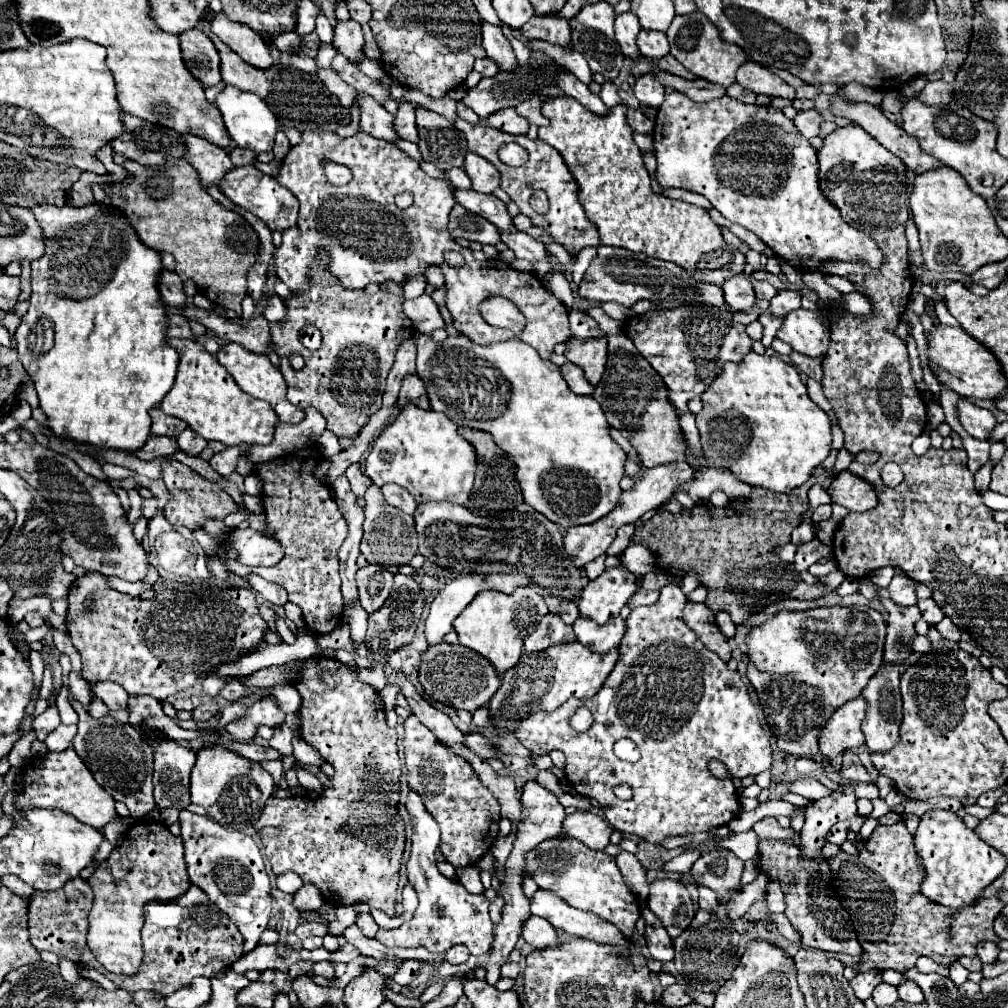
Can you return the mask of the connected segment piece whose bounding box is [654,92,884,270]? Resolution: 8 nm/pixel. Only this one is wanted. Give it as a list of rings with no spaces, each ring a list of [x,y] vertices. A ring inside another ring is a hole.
[[[680,92],[666,94],[654,120],[654,156],[656,180],[664,190],[684,188],[702,194],[726,220],[754,232],[778,258],[784,258],[800,270],[818,268],[826,260],[850,262],[858,258],[874,270],[882,266],[884,256],[878,244],[868,234],[846,224],[838,208],[820,194],[816,182],[816,150],[806,138],[800,138],[792,120],[778,108],[740,104],[730,96],[698,104]]]

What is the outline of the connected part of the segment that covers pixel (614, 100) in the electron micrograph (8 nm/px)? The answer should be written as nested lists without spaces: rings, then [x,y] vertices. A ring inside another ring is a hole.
[[[606,80],[604,82],[604,86],[602,86],[602,92],[600,92],[600,98],[606,102],[606,106],[608,108],[614,108],[614,106],[618,106],[622,100],[620,100],[620,96],[618,96],[618,88],[614,86],[614,82],[610,82],[610,80]]]

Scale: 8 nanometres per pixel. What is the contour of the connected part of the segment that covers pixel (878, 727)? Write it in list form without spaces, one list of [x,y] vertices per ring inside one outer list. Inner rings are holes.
[[[896,664],[882,666],[870,678],[868,686],[864,688],[866,700],[866,718],[862,722],[862,732],[866,736],[866,746],[870,752],[884,752],[890,750],[898,742],[898,726],[902,718],[902,696],[900,696],[900,670]]]

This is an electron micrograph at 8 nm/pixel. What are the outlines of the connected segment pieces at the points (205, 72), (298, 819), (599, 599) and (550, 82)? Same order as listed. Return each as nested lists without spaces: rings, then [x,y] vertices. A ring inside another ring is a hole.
[[[192,28],[180,34],[180,48],[184,56],[184,64],[188,72],[204,86],[216,86],[222,82],[220,78],[220,58],[212,46],[212,40],[198,28]]]
[[[320,654],[302,662],[288,662],[282,668],[296,670],[292,686],[296,686],[302,696],[300,738],[320,752],[320,756],[334,768],[334,776],[330,778],[330,786],[324,786],[316,798],[292,794],[284,800],[270,798],[266,802],[264,812],[254,828],[262,830],[264,826],[276,826],[280,830],[280,836],[260,834],[272,870],[274,874],[284,874],[288,870],[296,872],[304,884],[314,884],[320,888],[322,898],[326,902],[336,902],[336,906],[352,906],[362,902],[370,908],[382,910],[388,916],[394,916],[400,860],[406,846],[406,822],[398,814],[402,790],[402,764],[396,744],[398,734],[386,726],[384,702],[370,684],[358,678],[356,670],[344,666],[336,658]]]
[[[606,568],[582,590],[582,596],[578,600],[580,614],[598,624],[606,624],[612,616],[618,616],[620,608],[632,594],[636,594],[636,590],[636,574],[632,574],[628,568]]]
[[[532,50],[528,66],[518,64],[516,70],[512,70],[512,72],[498,72],[492,78],[482,78],[482,82],[476,88],[468,90],[468,94],[462,102],[466,106],[470,106],[484,120],[484,118],[488,118],[490,114],[494,114],[498,110],[516,108],[522,100],[530,98],[532,94],[538,94],[542,100],[546,100],[546,94],[542,94],[542,88],[544,86],[556,86],[556,74],[560,70],[566,70],[566,68],[562,64],[558,64],[554,58],[550,58],[548,54],[544,54],[540,50]],[[524,70],[526,70],[526,74],[524,74]]]

